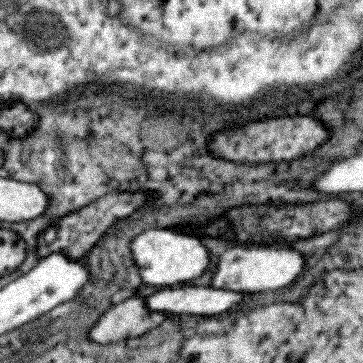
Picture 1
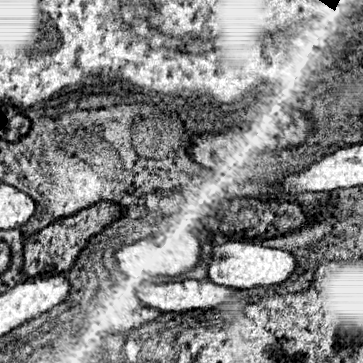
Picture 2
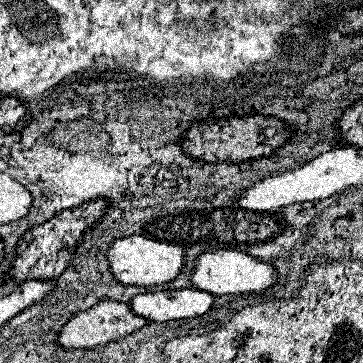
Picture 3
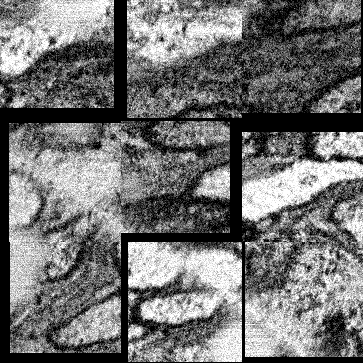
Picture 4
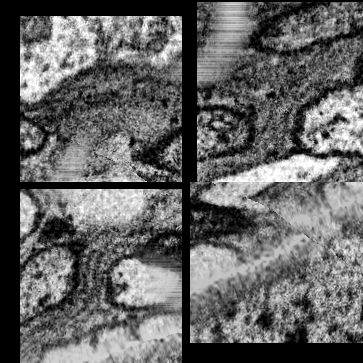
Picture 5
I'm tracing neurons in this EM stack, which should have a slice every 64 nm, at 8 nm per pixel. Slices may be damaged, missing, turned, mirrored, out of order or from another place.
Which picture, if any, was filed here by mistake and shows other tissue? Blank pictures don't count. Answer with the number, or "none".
none

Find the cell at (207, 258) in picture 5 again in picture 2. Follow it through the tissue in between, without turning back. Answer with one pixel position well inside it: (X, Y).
(236, 266)

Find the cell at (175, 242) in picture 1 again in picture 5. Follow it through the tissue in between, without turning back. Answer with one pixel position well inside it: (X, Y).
(134, 282)

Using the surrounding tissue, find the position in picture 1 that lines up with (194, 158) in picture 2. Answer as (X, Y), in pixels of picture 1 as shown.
(197, 151)

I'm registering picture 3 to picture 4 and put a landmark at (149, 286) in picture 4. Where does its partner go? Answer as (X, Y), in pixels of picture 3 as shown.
(133, 284)

